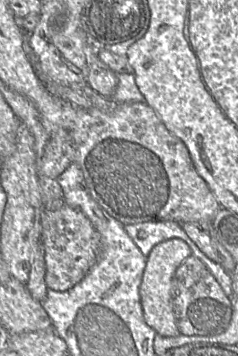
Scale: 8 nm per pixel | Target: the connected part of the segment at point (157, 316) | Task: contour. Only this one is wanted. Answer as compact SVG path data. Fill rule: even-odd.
M171 238L157 244L146 257L146 265L139 288L144 320L149 327L163 337L180 335L172 305L172 279L176 269L191 254L190 247L182 239Z

